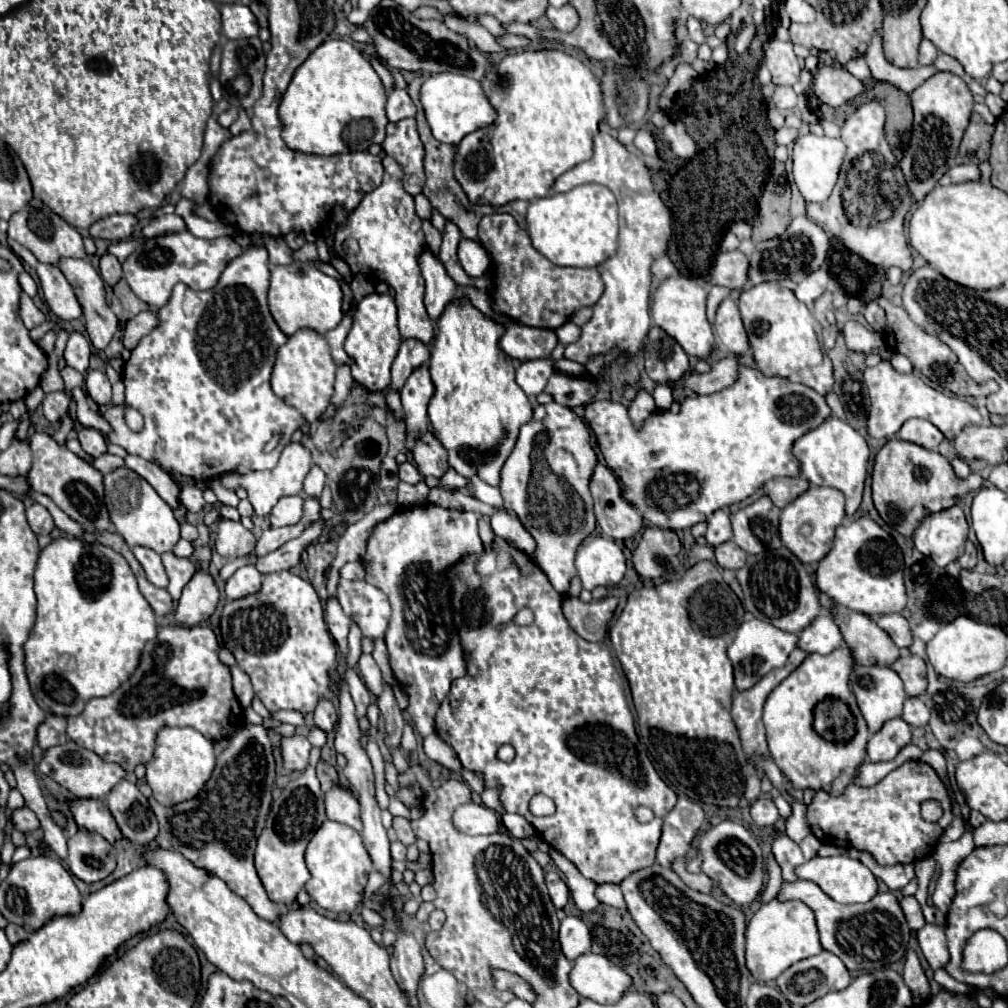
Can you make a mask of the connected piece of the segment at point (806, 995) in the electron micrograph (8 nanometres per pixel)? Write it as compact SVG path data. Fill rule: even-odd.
M821 951L815 957L795 963L777 979L777 985L787 1001L797 1005L809 1005L829 991L845 989L849 983L851 977L847 967L829 951Z

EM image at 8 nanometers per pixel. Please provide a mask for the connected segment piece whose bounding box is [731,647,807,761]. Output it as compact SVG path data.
M795 649L795 651L791 651L791 655L789 655L789 659L787 659L787 665L783 665L783 667L779 667L779 669L773 669L771 673L767 673L765 677L761 677L751 689L745 689L745 691L739 691L737 693L737 701L735 701L735 695L733 695L733 707L731 707L731 717L733 717L733 721L735 721L735 725L737 725L737 729L739 729L739 737L741 737L741 743L743 743L743 749L745 749L745 753L747 753L747 757L749 757L749 761L751 761L751 757L767 757L767 759L771 759L771 755L769 755L769 749L767 749L767 739L765 739L765 727L763 727L763 721L761 721L761 715L763 715L763 703L765 703L765 699L767 699L767 695L791 673L791 671L795 671L799 665L801 665L801 661L807 657L807 653L803 651L803 649Z

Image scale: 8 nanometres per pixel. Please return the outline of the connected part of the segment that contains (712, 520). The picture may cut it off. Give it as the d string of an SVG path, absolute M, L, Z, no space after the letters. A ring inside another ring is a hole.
M719 509L715 511L709 519L707 519L707 533L705 533L705 539L711 547L717 547L729 539L733 539L733 533L731 533L731 519L729 519L729 513Z

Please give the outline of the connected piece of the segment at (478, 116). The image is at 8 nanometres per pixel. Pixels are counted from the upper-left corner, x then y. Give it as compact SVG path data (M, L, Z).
M457 73L431 75L421 87L421 105L425 109L433 137L449 145L457 145L465 135L491 125L497 117L495 109L491 107L489 99L481 89L481 83L467 75L457 75Z

